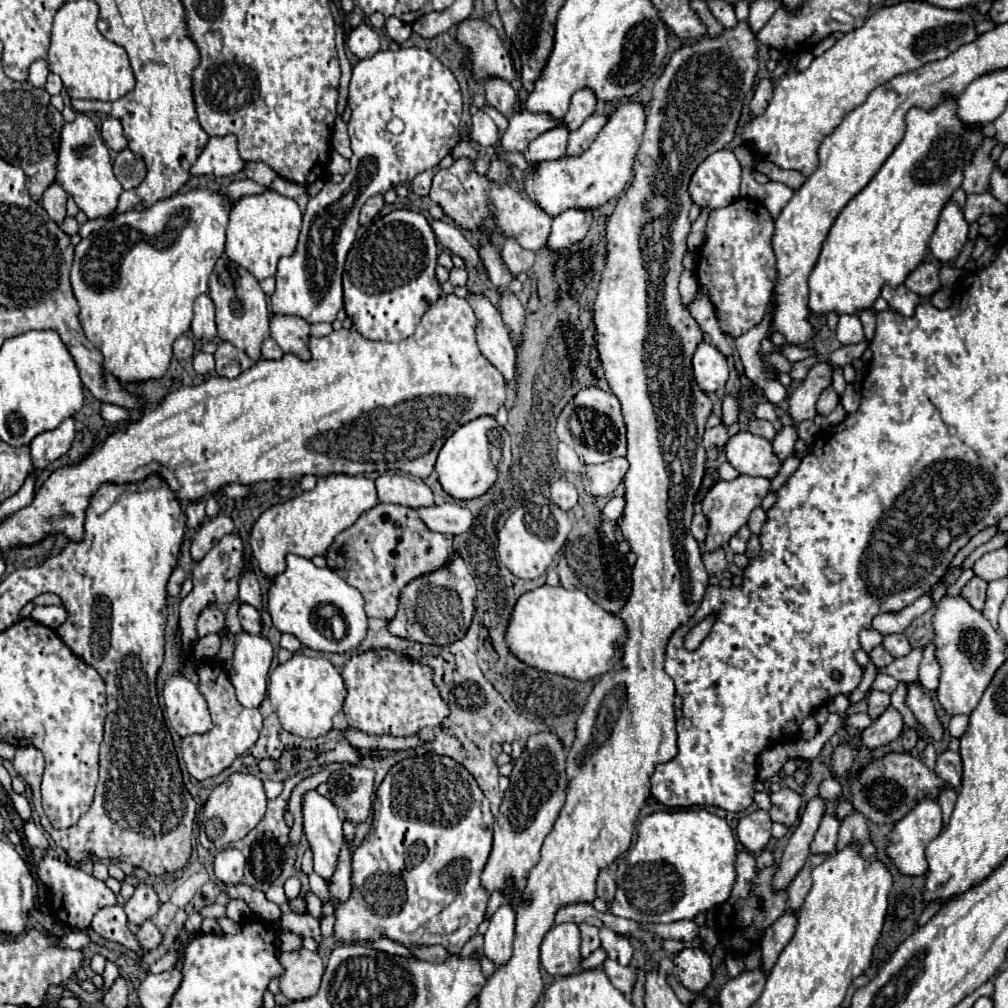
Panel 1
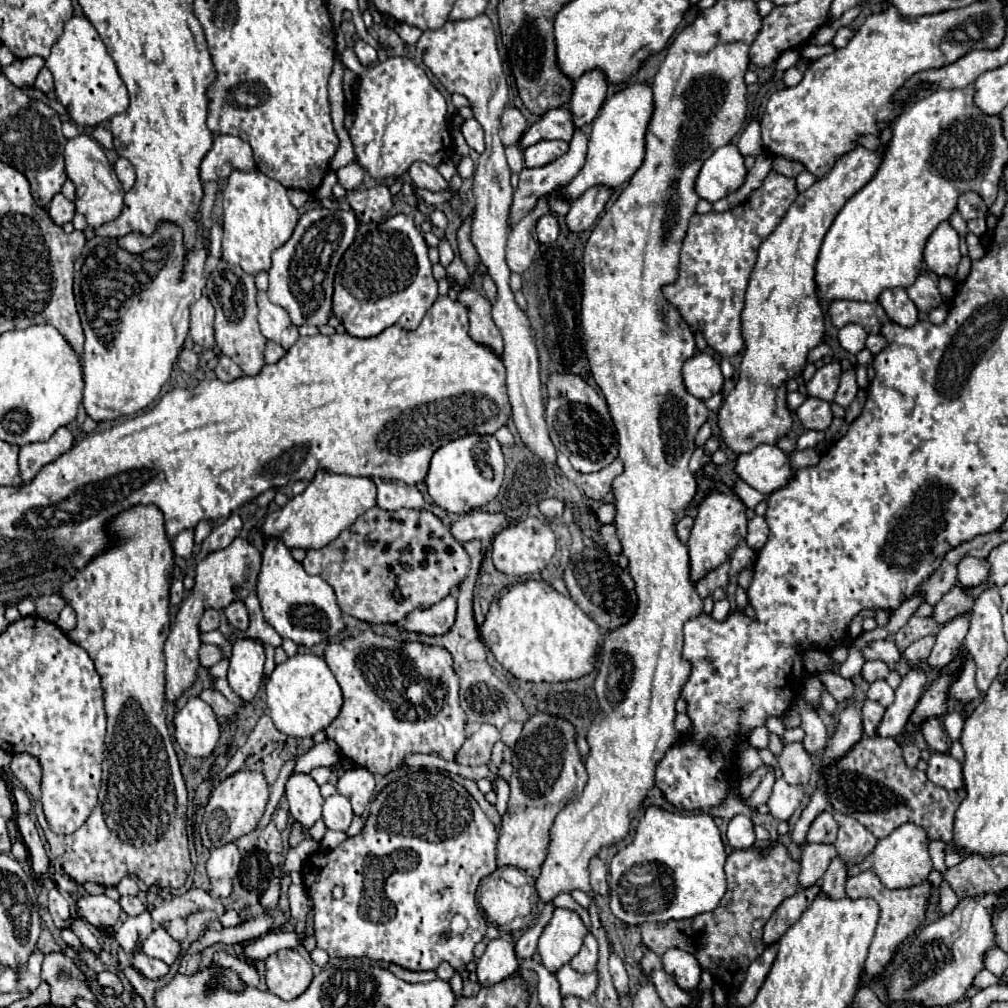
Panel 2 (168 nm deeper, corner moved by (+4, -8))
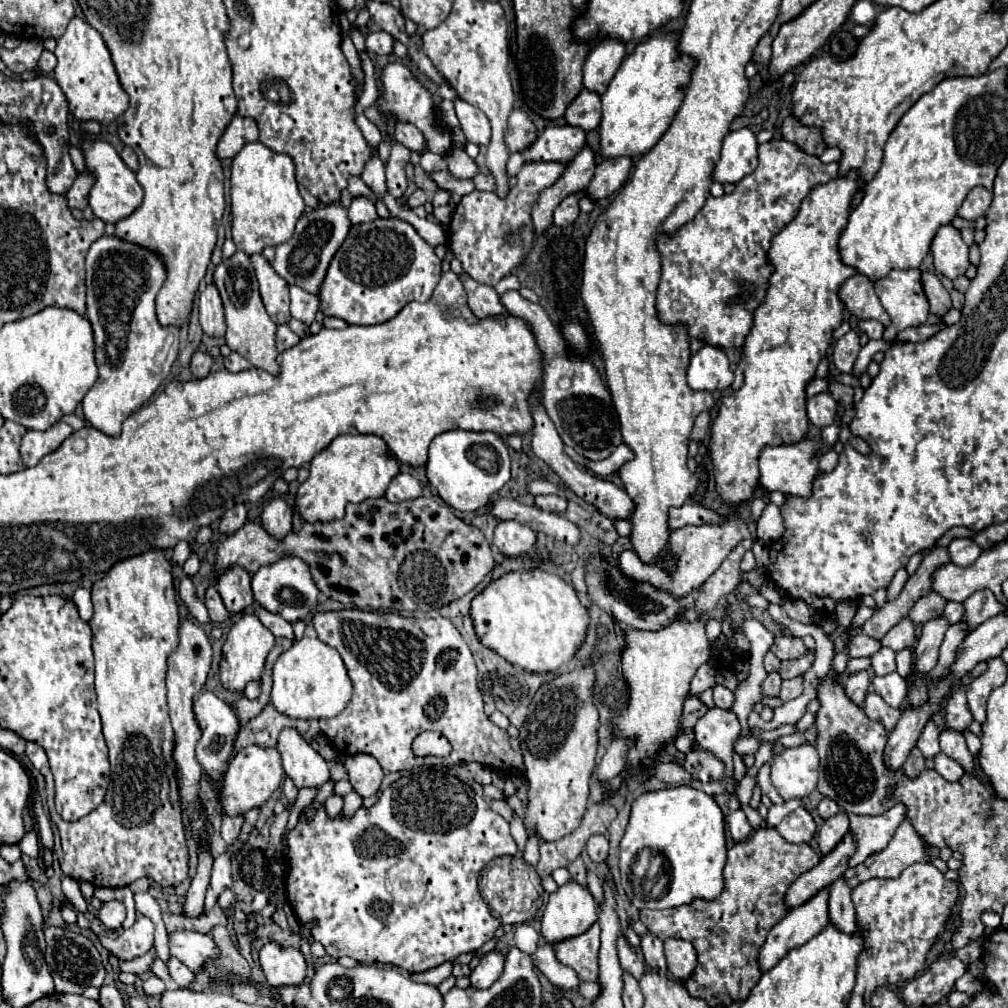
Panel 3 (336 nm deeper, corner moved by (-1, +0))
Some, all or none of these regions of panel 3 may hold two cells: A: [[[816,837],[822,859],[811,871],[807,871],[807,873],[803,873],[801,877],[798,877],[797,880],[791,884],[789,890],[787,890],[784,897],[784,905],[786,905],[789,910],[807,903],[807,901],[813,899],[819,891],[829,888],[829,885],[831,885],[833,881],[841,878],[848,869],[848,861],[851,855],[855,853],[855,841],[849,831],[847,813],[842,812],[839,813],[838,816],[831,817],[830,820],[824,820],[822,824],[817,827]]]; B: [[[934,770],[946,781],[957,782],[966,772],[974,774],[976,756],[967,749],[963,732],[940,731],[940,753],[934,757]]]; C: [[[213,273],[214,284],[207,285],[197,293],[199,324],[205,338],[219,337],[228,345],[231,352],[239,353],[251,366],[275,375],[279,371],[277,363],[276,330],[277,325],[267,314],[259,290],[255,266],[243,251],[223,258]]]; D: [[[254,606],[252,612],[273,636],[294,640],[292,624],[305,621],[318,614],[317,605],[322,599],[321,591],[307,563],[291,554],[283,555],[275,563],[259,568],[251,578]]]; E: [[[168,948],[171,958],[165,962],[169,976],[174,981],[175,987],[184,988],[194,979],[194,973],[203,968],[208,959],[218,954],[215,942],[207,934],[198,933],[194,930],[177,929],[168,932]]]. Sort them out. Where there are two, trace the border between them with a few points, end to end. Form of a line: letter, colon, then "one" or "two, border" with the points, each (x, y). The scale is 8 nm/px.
A: two, border (849, 831), (829, 852), (822, 856)
B: two, border (940, 752), (942, 751), (951, 756), (962, 766), (965, 772)
C: two, border (215, 284), (223, 307), (225, 322), (225, 331), (222, 339)
D: two, border (255, 603), (260, 604), (270, 612), (277, 612), (292, 623)
E: two, border (171, 956), (176, 956), (193, 973)

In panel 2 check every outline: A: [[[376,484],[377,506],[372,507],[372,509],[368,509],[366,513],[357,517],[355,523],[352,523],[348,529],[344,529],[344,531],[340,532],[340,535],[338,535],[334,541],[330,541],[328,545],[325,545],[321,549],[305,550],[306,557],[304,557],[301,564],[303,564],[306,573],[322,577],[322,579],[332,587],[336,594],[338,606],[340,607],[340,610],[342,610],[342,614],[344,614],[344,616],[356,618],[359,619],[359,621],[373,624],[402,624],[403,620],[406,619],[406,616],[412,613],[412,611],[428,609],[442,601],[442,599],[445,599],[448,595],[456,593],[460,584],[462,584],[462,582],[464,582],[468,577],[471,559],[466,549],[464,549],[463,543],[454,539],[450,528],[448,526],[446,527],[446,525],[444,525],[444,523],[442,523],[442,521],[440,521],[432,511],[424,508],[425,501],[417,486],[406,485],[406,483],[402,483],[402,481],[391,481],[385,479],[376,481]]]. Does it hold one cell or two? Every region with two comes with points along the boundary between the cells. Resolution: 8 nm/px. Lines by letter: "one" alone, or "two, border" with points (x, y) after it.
A: two, border (376, 506), (390, 511), (404, 507), (423, 508)

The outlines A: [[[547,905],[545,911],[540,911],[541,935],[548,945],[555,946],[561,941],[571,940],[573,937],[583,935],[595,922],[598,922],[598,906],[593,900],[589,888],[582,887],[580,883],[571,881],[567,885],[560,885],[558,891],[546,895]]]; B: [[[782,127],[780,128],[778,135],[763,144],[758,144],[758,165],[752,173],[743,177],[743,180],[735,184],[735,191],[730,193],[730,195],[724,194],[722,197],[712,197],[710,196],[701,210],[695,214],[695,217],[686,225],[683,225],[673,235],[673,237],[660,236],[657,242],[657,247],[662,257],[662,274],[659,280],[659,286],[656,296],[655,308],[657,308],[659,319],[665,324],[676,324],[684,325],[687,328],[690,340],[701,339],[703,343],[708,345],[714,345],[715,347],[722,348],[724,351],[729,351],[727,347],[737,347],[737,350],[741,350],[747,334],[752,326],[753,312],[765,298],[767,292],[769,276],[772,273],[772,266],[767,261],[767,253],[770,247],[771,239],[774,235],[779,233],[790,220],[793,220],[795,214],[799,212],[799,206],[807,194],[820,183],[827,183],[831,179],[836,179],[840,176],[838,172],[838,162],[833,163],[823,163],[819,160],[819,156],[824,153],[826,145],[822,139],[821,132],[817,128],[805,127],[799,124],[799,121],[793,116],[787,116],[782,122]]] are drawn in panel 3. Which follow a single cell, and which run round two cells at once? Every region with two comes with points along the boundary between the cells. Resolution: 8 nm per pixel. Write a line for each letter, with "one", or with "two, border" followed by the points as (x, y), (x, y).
A: one
B: two, border (778, 136), (784, 140), (789, 140), (808, 154), (818, 157)

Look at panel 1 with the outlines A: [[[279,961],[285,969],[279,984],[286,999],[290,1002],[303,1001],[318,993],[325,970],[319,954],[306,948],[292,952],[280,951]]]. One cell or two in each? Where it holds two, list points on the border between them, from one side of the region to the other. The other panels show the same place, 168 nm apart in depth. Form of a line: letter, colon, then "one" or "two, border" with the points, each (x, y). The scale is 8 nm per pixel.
A: one

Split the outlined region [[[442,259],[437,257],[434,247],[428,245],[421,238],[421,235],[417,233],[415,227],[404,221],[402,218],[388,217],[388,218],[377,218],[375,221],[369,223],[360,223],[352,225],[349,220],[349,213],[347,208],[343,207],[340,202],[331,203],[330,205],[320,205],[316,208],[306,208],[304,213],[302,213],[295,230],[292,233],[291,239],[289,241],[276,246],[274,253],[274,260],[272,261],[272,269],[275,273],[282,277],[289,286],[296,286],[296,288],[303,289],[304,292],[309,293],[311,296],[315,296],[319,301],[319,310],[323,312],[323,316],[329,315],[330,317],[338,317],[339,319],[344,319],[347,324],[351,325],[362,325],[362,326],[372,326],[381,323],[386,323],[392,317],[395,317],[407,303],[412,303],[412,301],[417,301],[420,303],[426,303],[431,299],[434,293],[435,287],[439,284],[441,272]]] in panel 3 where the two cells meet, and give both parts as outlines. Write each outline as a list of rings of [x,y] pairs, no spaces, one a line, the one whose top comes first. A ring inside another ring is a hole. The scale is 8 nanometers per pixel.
[[[340,202],[306,208],[297,220],[291,239],[276,246],[272,269],[279,277],[287,281],[289,286],[296,286],[309,295],[319,298],[329,264],[343,242],[347,240],[351,227],[347,208]]]
[[[377,218],[369,223],[352,225],[347,240],[335,253],[327,269],[326,280],[320,292],[319,310],[323,316],[344,319],[347,324],[372,326],[386,323],[395,317],[407,303],[426,303],[431,299],[439,284],[442,259],[437,257],[434,247],[428,245],[417,233],[415,227],[402,218]]]

